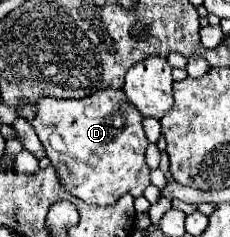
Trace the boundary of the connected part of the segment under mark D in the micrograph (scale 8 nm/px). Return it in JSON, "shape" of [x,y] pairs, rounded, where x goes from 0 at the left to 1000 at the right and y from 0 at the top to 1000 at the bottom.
{"shape":[[[448,376],[361,418],[239,418],[239,409],[178,409],[152,443],[152,494],[126,511],[161,578],[178,586],[222,696],[248,713],[257,764],[274,789],[343,831],[370,857],[474,865],[500,857],[526,823],[570,814],[578,831],[622,823],[630,789],[648,781],[648,705],[630,688],[630,629],[648,612],[622,527],[613,477],[587,443],[561,435],[535,376]]]}

